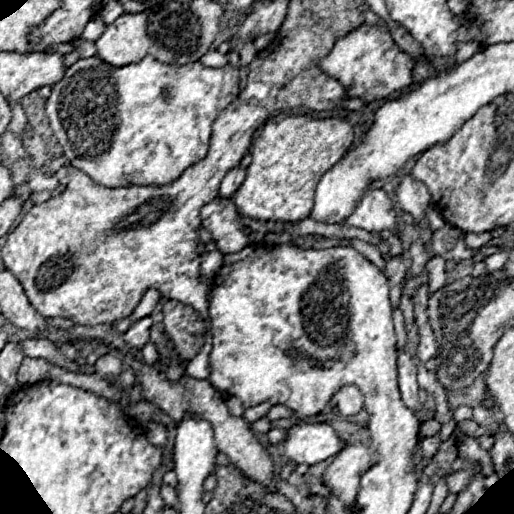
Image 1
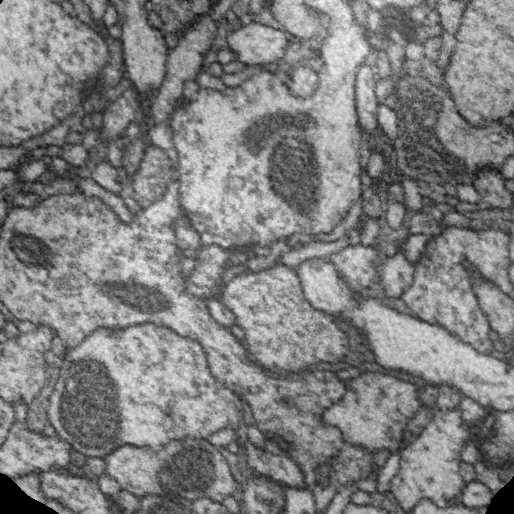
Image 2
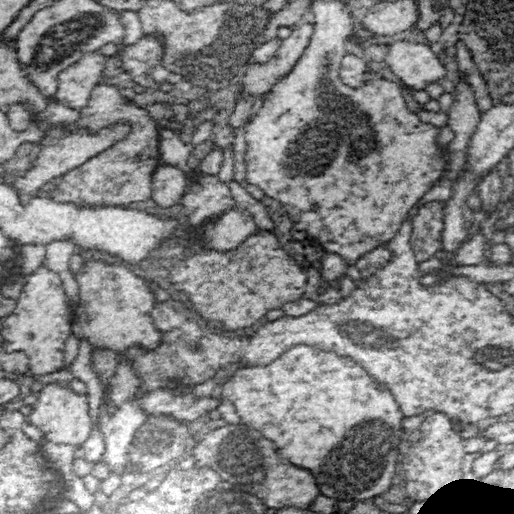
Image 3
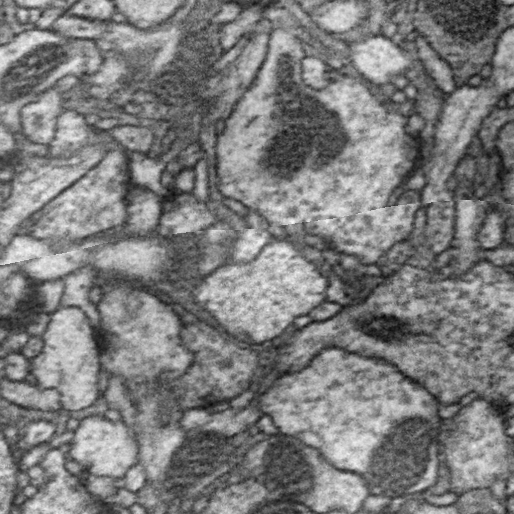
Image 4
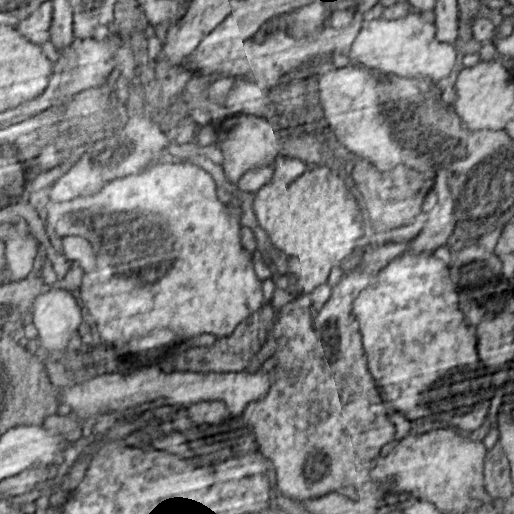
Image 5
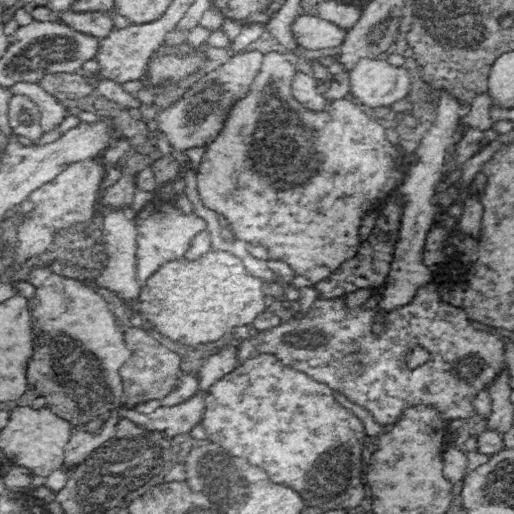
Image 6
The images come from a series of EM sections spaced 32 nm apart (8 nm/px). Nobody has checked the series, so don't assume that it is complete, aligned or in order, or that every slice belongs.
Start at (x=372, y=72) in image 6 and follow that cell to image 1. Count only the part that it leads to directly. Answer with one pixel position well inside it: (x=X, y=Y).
(x=309, y=444)

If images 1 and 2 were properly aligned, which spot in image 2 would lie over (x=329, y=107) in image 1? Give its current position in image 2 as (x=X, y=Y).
(x=328, y=373)

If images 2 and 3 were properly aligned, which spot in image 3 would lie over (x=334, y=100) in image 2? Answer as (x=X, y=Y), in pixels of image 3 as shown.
(x=316, y=67)

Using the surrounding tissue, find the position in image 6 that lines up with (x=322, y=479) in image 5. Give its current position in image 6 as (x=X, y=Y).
(x=476, y=376)

